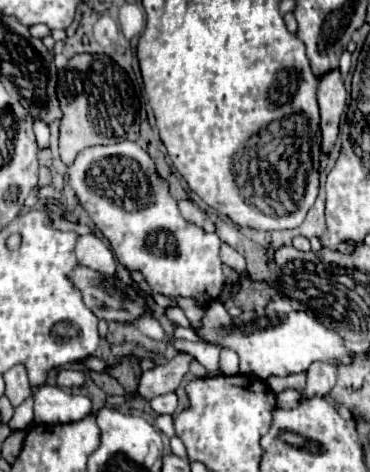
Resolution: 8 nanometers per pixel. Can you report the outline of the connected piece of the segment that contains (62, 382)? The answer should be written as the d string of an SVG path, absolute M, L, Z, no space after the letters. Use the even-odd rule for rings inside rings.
M60 368L58 374L56 374L56 382L58 382L58 386L64 386L64 388L82 386L82 384L84 384L84 376L82 376L78 370L66 370L66 368Z

